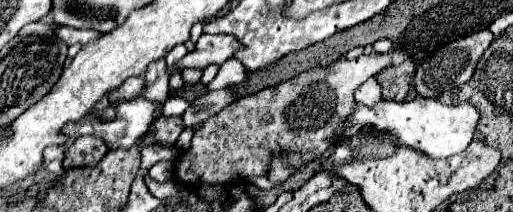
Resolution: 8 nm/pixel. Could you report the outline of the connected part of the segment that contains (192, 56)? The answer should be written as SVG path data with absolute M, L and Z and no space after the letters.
M202 34L196 42L196 50L188 52L174 68L168 68L168 74L182 72L184 68L204 70L210 64L222 66L234 56L236 48L240 48L240 44L236 44L236 38L228 34Z

